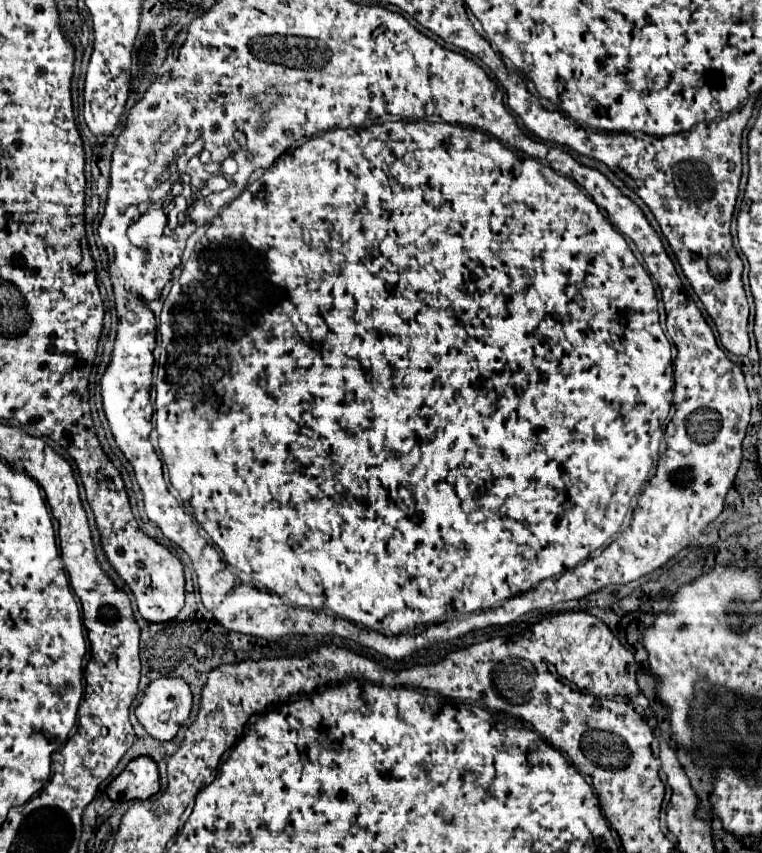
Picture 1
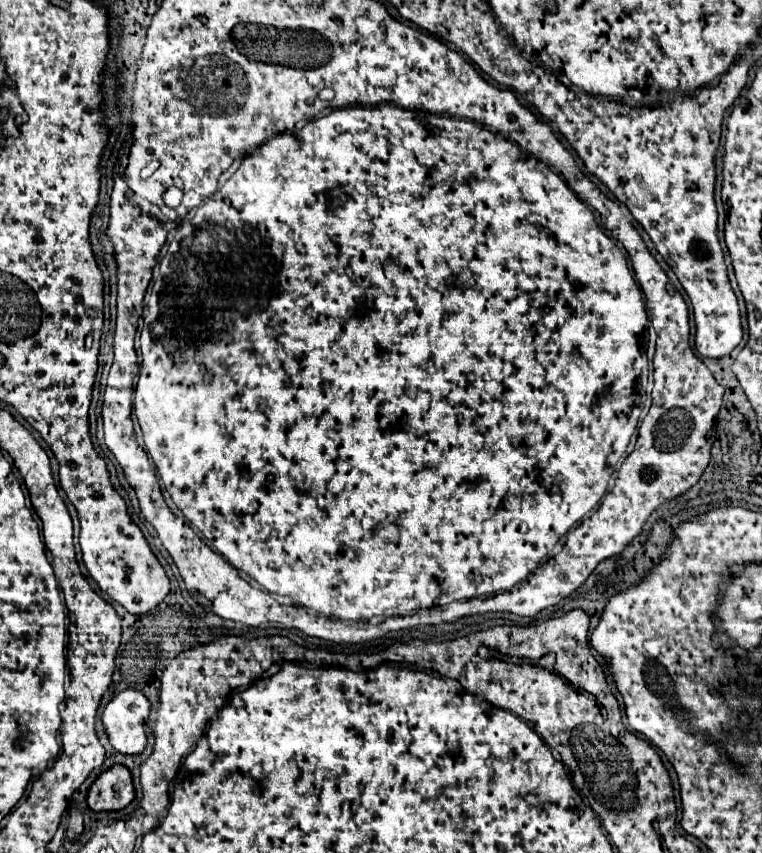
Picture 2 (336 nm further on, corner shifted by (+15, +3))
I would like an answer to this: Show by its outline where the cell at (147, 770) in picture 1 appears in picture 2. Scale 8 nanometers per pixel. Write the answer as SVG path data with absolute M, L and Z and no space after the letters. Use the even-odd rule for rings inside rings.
M111 766L89 788L87 804L91 810L121 810L135 798L131 772L125 766Z

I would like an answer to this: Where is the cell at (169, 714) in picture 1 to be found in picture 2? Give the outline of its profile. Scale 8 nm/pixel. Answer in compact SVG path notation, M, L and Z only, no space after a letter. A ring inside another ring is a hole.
M135 688L119 692L103 710L103 726L111 746L121 754L141 754L147 744L145 722L151 714L151 702Z

